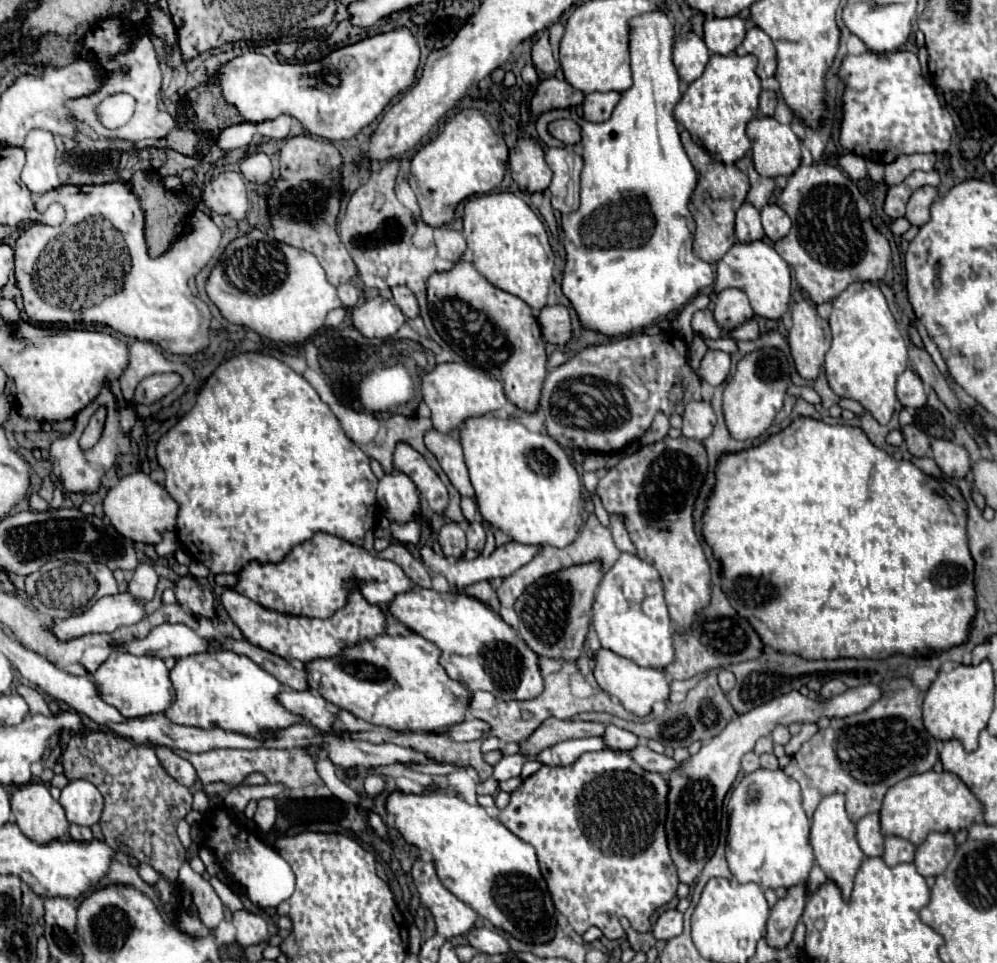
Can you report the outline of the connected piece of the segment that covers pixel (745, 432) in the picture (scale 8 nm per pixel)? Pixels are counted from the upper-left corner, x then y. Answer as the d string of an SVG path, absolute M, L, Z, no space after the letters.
M765 348L747 354L737 364L737 372L731 378L731 382L727 382L723 392L723 414L731 438L751 440L767 432L775 414L783 406L787 384L789 384L789 362L783 352L775 348Z

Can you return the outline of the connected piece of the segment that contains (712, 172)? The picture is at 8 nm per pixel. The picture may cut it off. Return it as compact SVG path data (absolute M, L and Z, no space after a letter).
M687 130L681 132L681 142L683 142L685 152L687 152L691 164L695 166L697 178L699 178L699 184L697 184L693 198L691 198L691 204L689 204L693 220L697 224L697 230L695 230L695 236L693 236L693 252L701 260L715 264L737 242L735 212L745 202L745 196L749 192L749 178L737 166L713 160L701 146L697 146L691 140L691 134Z

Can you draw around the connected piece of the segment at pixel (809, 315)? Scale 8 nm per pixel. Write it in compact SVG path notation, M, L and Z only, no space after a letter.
M799 300L791 308L793 326L789 330L789 348L801 378L817 380L825 354L831 346L829 324L819 318L813 306Z

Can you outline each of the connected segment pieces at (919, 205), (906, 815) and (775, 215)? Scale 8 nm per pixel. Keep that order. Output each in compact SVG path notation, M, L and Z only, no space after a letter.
M923 186L923 188L915 190L913 196L911 196L911 200L909 200L909 204L907 204L907 214L905 214L905 218L907 218L913 226L923 226L923 224L927 224L927 220L931 218L931 216L929 216L929 208L931 208L935 196L937 196L937 188L933 188L933 186Z
M923 772L915 776L907 776L899 784L893 784L883 796L883 804L879 810L879 824L883 828L883 836L899 836L919 846L929 832L959 832L967 828L981 816L981 802L969 792L969 788L959 780L959 776L951 772Z
M767 204L761 210L761 222L763 222L763 230L765 234L775 242L783 236L787 236L787 232L791 230L791 220L787 216L787 212L783 212L777 204Z

